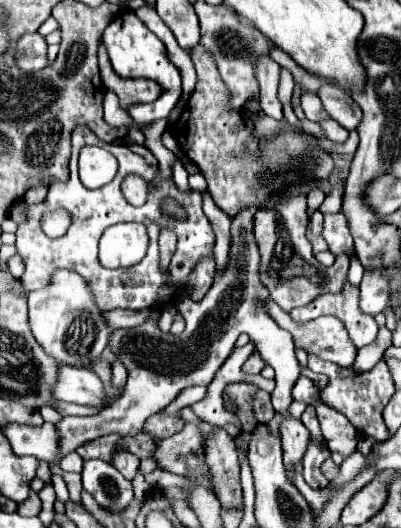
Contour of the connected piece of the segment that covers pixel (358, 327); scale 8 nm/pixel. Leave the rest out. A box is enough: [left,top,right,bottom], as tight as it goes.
[290,281,378,349]

